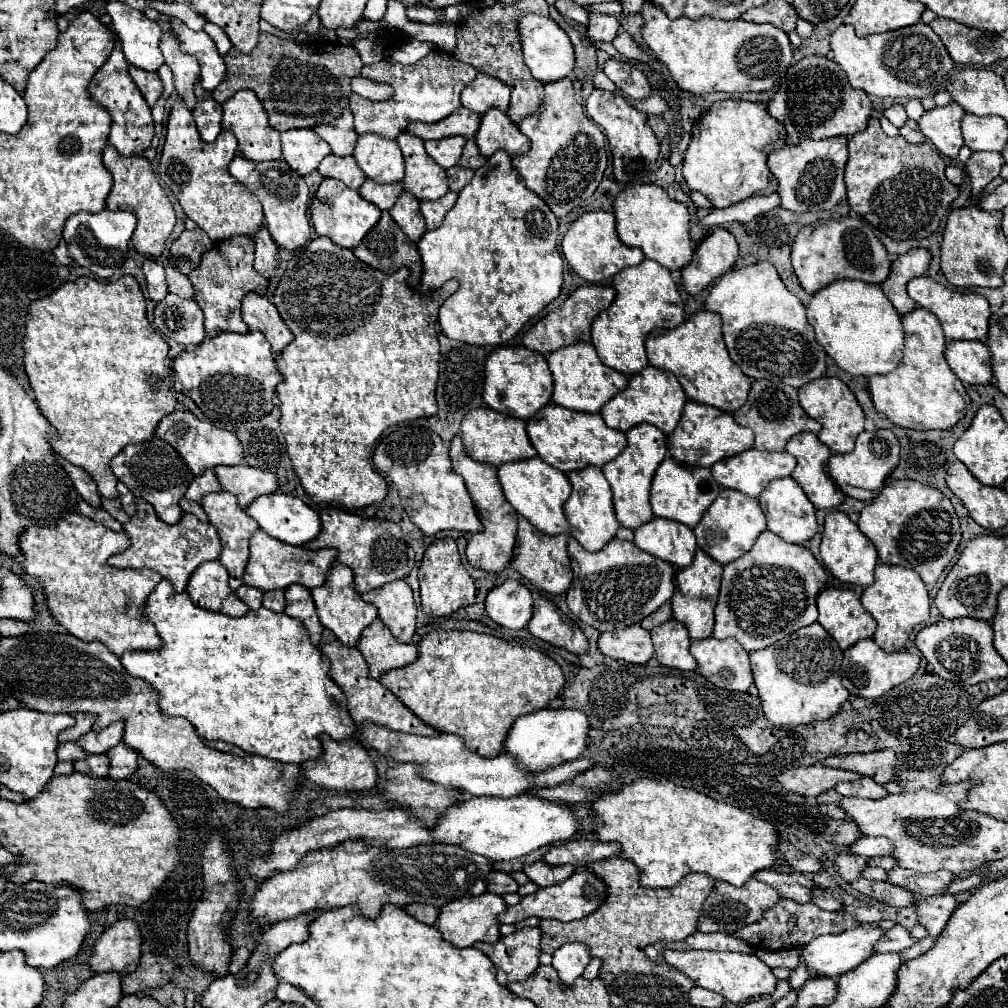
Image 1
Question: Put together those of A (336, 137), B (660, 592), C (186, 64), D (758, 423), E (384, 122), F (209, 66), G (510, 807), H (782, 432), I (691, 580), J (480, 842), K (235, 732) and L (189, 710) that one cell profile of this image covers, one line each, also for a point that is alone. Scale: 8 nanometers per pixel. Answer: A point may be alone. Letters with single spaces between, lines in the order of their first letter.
A
B
C
D H
E
F
G J
I
K L

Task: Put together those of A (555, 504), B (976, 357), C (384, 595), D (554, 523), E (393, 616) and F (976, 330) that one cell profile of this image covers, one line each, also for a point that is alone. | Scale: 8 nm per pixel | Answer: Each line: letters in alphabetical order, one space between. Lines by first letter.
A D
B
C E
F

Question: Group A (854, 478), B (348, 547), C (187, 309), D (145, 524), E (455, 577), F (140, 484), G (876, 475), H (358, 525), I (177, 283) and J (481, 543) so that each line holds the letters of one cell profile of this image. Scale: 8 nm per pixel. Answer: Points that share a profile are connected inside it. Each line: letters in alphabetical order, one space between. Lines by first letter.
A G
B H
C
D
E
F
I
J

